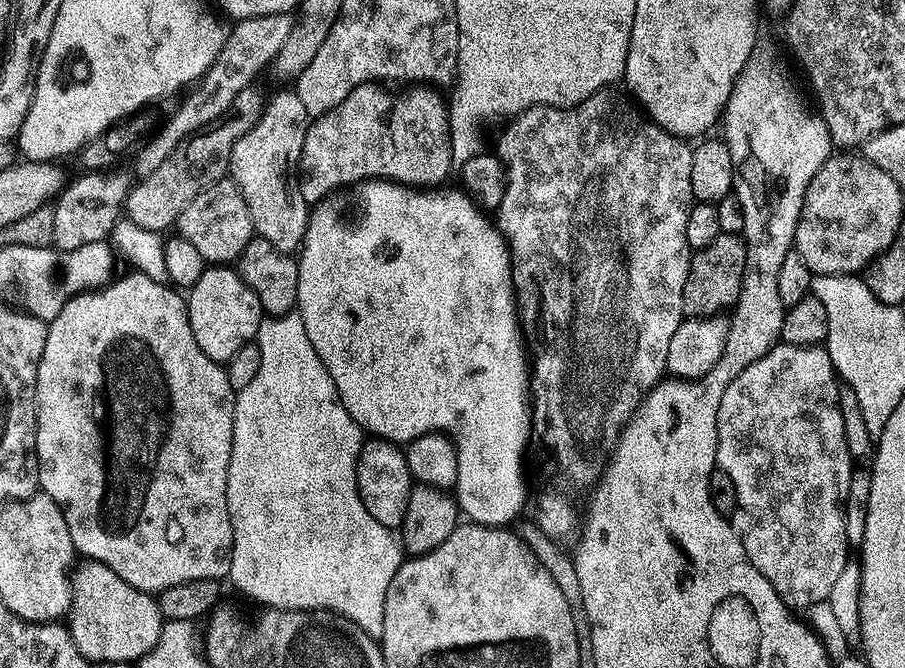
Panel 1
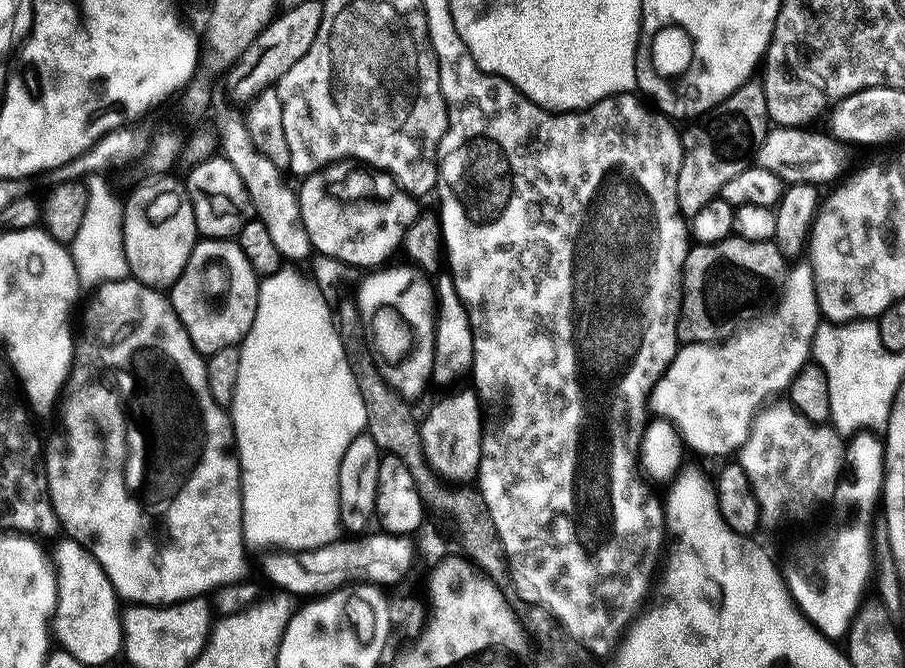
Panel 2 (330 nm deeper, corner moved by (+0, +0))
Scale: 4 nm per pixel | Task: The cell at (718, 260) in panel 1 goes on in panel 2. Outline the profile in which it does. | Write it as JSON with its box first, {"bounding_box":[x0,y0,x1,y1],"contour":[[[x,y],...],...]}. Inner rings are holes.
{"bounding_box":[676,234,789,345],"contour":[[[735,234],[713,244],[693,243],[680,278],[680,320],[676,338],[681,345],[718,344],[735,336],[742,326],[763,317],[784,289],[789,261],[772,240],[754,242]]]}

